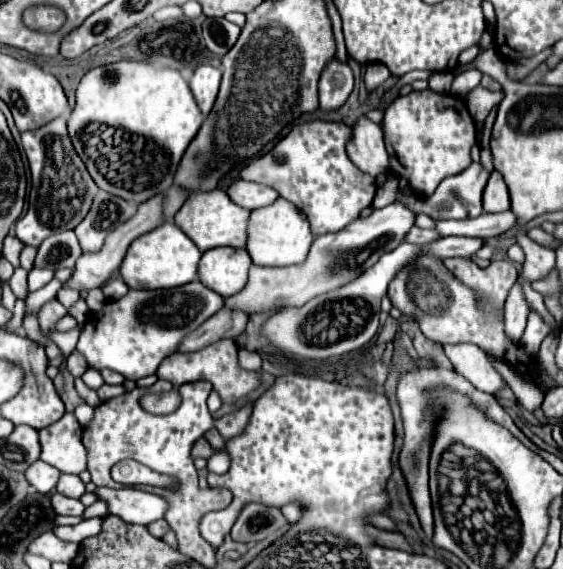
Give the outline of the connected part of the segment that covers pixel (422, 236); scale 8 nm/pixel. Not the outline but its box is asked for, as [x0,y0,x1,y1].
[406,227,440,245]

